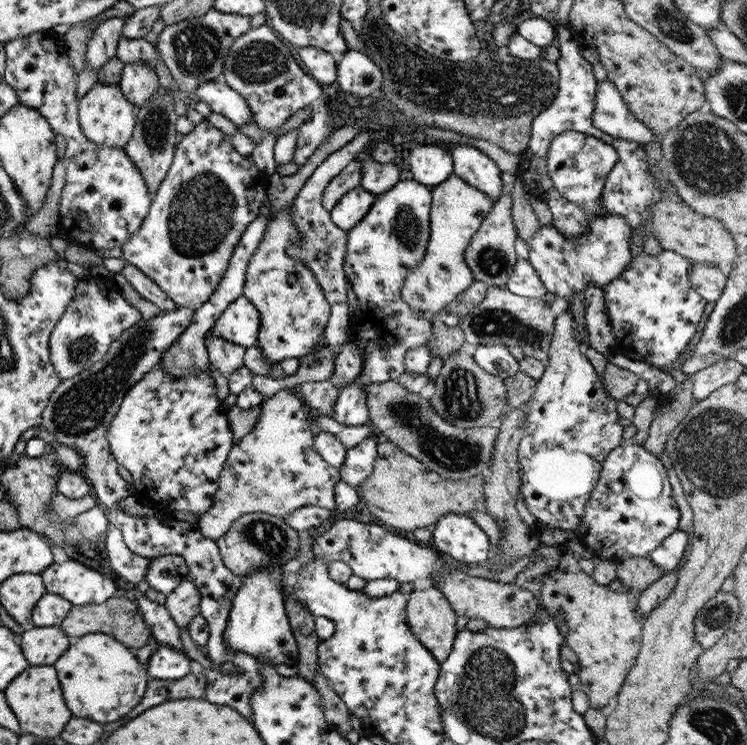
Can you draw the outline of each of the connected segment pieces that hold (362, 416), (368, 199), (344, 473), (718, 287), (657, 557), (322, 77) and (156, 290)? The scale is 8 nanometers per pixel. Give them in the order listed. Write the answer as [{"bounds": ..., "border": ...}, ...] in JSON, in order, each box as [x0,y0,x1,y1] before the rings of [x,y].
[{"bounds":[334,384,369,426],"border":[[[349,384],[339,392],[334,406],[334,421],[341,425],[358,426],[369,421],[365,384]]]},{"bounds":[330,184,375,231],"border":[[[361,184],[356,185],[338,200],[338,204],[330,210],[332,222],[336,227],[348,231],[356,226],[372,208],[375,195],[368,192]]]},{"bounds":[339,433,380,485],"border":[[[376,433],[368,435],[354,448],[347,449],[346,458],[339,473],[341,479],[352,485],[359,485],[373,471],[377,457],[377,443],[380,440]]]},{"bounds":[691,262,727,302],"border":[[[695,262],[691,271],[692,289],[696,290],[696,293],[707,302],[716,302],[720,299],[726,282],[727,277],[718,267]]]},{"bounds":[648,529,689,573],"border":[[[680,529],[676,530],[676,533],[670,534],[656,550],[648,555],[648,558],[665,573],[674,571],[674,568],[680,564],[689,542],[689,534]]]},{"bounds":[298,46,337,84],"border":[[[308,46],[298,48],[300,60],[308,68],[308,73],[321,84],[334,84],[337,81],[337,60],[324,50]]]},{"bounds":[120,262,178,311],"border":[[[127,262],[123,272],[120,273],[135,287],[137,292],[146,300],[153,302],[160,311],[176,311],[178,305],[172,301],[150,278],[146,277],[140,269],[136,269]]]}]

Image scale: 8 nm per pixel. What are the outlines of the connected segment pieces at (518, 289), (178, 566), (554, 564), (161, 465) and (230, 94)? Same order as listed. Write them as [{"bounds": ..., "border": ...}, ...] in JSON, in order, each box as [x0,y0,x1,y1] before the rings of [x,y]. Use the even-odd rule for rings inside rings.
[{"bounds":[505,258,547,299],"border":[[[517,258],[505,288],[512,294],[525,298],[542,299],[547,294],[529,260],[522,258]]]},{"bounds":[144,555,188,595],"border":[[[178,555],[150,557],[150,564],[144,578],[150,588],[165,595],[172,592],[172,589],[184,581],[188,574],[186,561]]]},{"bounds":[515,544,645,708],"border":[[[540,544],[530,555],[532,563],[520,571],[515,584],[527,588],[539,600],[540,606],[548,611],[554,620],[564,618],[569,631],[565,642],[572,648],[579,667],[577,675],[580,687],[589,698],[590,708],[606,708],[610,698],[616,696],[629,670],[634,666],[636,657],[641,647],[641,636],[645,618],[638,610],[639,596],[630,591],[612,591],[607,586],[600,585],[590,574],[585,573],[579,566],[580,557],[576,556],[565,545],[546,546]]]},{"bounds":[106,366,234,514],"border":[[[162,366],[149,370],[124,396],[106,431],[116,461],[134,478],[134,495],[144,504],[167,511],[204,514],[210,510],[220,473],[234,446],[226,407],[217,398],[210,370],[172,381]]]},{"bounds":[193,78,252,127],"border":[[[222,78],[204,82],[196,88],[193,100],[202,100],[209,104],[211,110],[226,116],[237,127],[252,124],[252,111],[244,97],[232,90]]]}]

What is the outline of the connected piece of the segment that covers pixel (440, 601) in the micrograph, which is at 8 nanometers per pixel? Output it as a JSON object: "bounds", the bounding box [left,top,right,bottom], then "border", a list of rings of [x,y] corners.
{"bounds":[406,586,457,663],"border":[[[434,586],[425,590],[413,590],[408,595],[406,618],[413,634],[432,653],[439,663],[444,662],[452,650],[456,632],[457,614],[439,588]]]}

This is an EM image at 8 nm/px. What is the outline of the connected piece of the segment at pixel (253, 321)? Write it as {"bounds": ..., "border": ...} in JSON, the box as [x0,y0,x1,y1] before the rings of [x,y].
{"bounds":[204,295,260,348],"border":[[[241,295],[216,320],[213,328],[204,336],[204,343],[208,342],[208,337],[216,335],[246,348],[252,347],[258,345],[260,326],[259,311],[248,298]]]}

